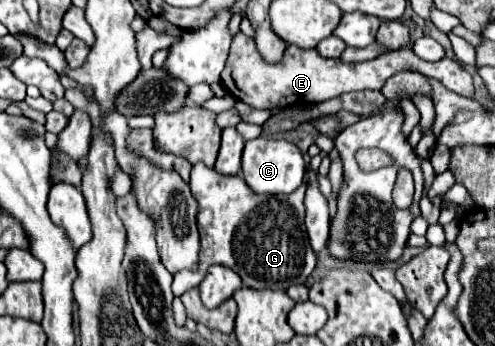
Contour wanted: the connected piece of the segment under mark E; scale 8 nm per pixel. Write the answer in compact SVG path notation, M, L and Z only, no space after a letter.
M237 34L231 42L231 52L225 64L225 70L221 74L221 80L229 94L239 98L241 102L255 106L255 108L287 108L295 104L319 104L323 100L341 96L345 92L357 92L357 90L381 90L387 78L391 78L397 72L419 72L427 78L439 80L447 90L473 98L473 78L471 74L451 58L443 58L439 62L427 62L421 60L411 48L401 48L395 52L387 52L375 60L359 62L359 64L343 64L339 58L323 58L317 54L315 48L299 50L297 46L287 46L283 62L271 66L267 62L261 62L259 52L255 50L253 38L247 38L245 34Z

